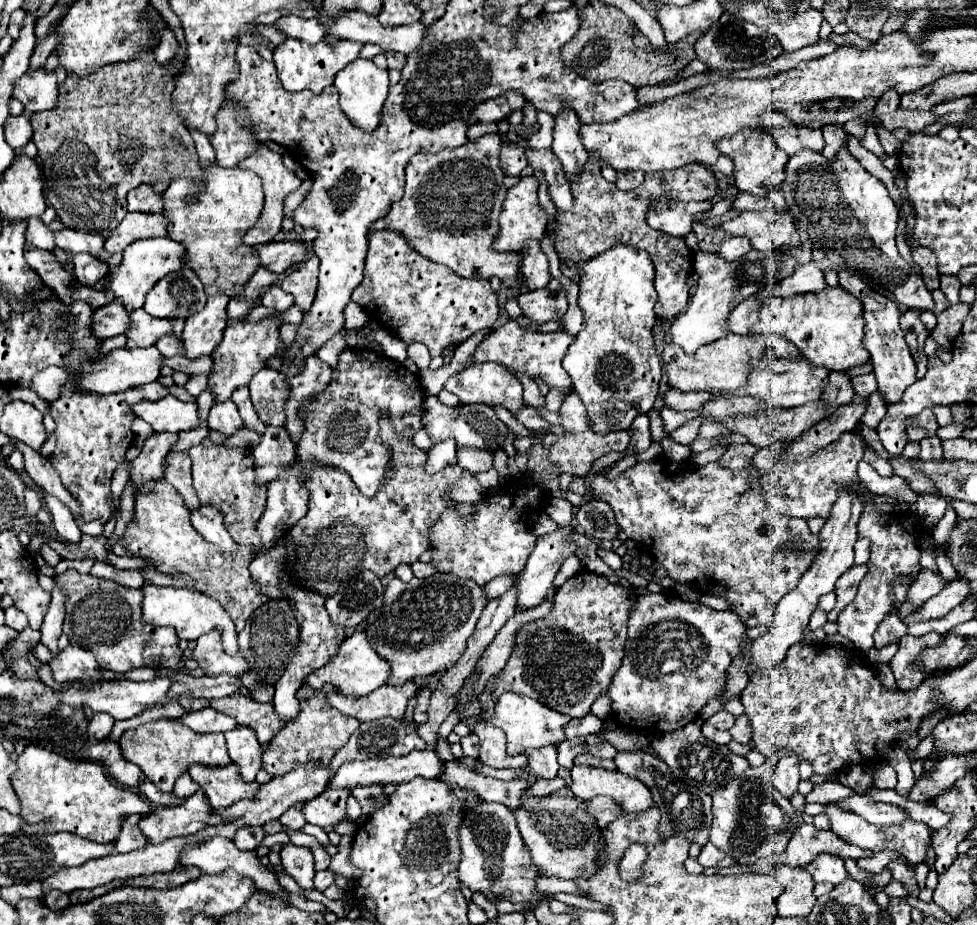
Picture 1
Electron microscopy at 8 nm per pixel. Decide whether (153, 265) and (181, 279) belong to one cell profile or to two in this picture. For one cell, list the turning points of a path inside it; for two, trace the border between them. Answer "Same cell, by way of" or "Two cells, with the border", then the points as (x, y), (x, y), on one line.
Two cells, with the border (142, 308), (148, 292), (161, 279), (164, 279), (164, 276), (180, 270), (185, 265)

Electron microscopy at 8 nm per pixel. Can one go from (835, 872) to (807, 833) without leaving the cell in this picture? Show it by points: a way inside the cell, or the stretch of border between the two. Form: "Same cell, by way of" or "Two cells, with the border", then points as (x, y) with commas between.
Two cells, with the border (804, 867), (806, 864), (808, 864), (809, 861), (811, 861), (811, 859), (813, 859), (815, 855), (817, 855), (817, 853), (833, 854), (845, 860)

